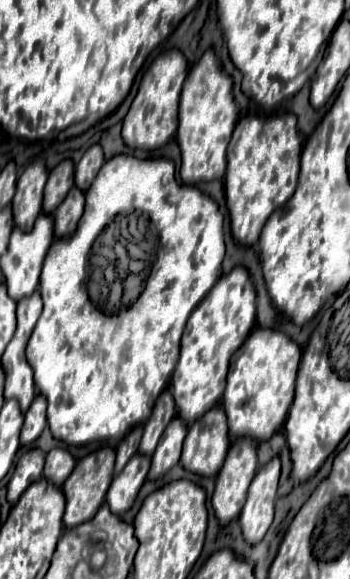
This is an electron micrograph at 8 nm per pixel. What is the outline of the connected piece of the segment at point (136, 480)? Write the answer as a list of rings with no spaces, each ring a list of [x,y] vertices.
[[[138,453],[128,461],[124,471],[118,477],[114,477],[112,487],[108,489],[108,495],[106,495],[106,503],[110,505],[112,513],[122,515],[134,505],[136,495],[142,483],[146,481],[148,467],[150,467],[150,457]]]

